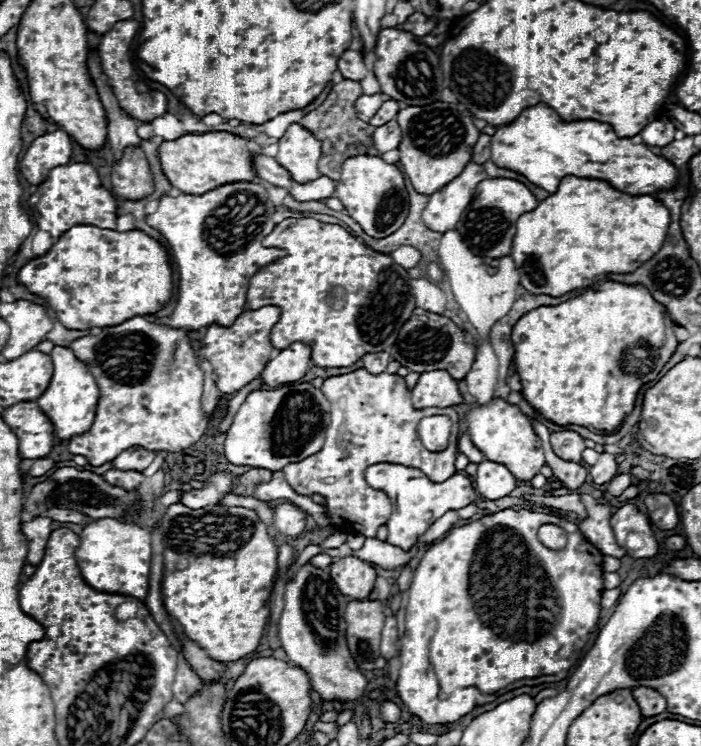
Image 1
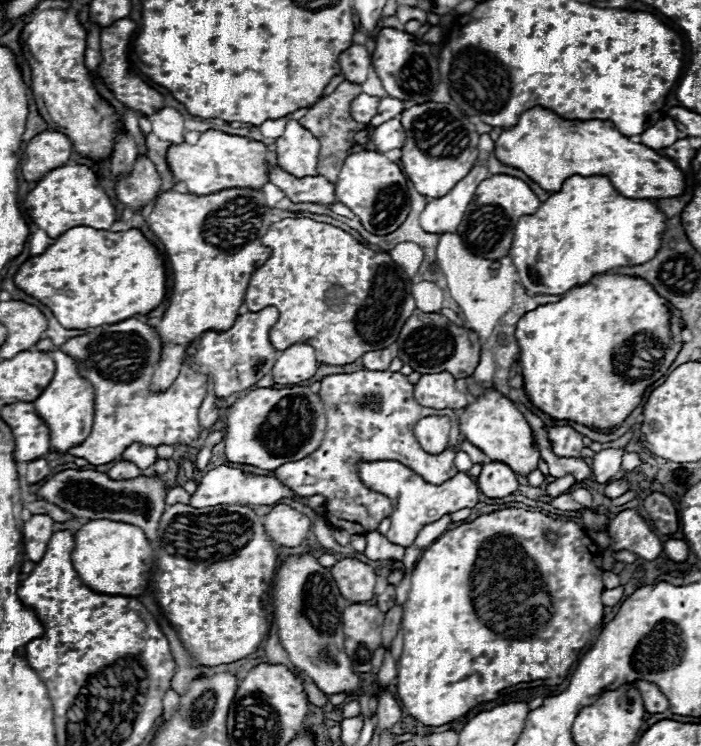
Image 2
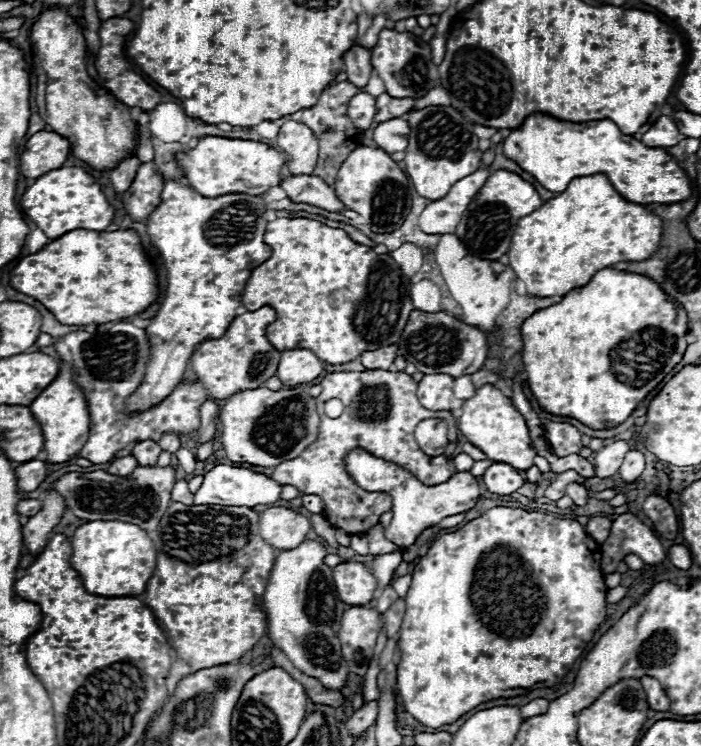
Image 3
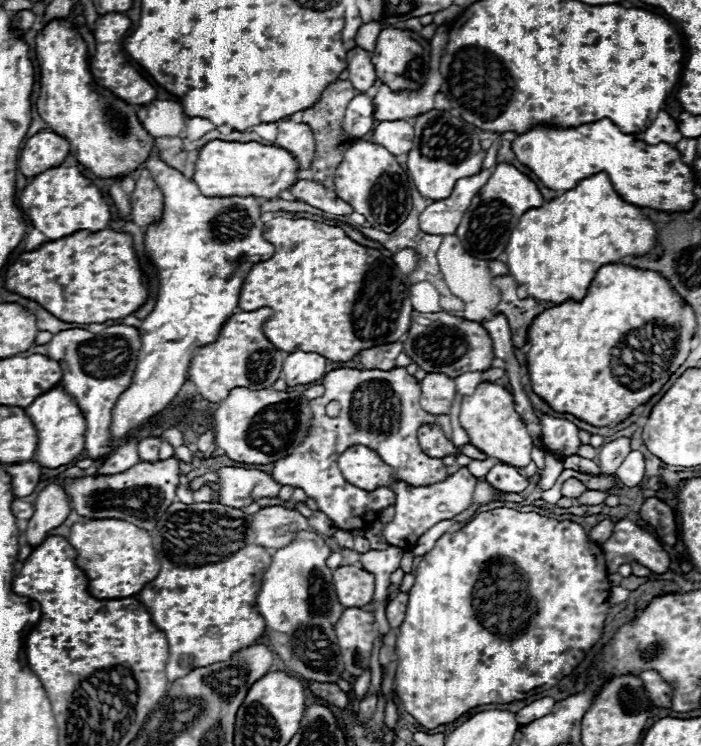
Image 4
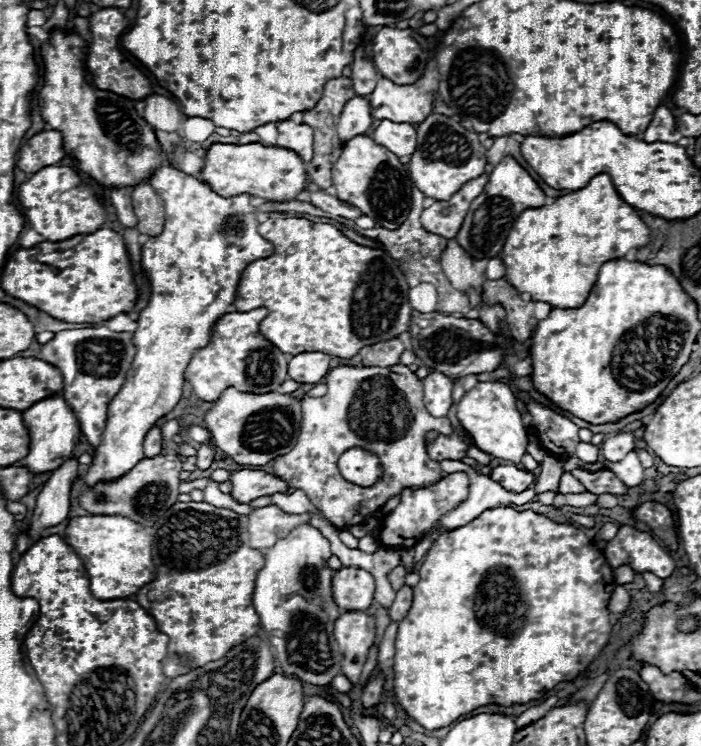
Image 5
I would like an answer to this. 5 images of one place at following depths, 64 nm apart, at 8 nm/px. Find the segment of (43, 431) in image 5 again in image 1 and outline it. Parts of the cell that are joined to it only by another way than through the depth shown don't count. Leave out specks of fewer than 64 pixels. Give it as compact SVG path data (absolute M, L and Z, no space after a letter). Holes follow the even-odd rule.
M56 346L50 352L50 358L54 362L54 376L52 376L46 392L36 400L36 404L54 424L56 440L58 442L70 442L74 436L80 436L86 430L90 430L94 416L96 416L98 386L94 382L92 374L88 372L88 368L74 356L74 352L70 348Z

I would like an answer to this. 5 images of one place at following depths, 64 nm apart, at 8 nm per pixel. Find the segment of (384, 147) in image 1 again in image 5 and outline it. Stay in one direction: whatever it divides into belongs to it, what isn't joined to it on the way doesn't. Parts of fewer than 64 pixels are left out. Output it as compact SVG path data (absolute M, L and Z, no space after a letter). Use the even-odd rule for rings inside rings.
M382 120L380 126L372 134L374 142L380 146L386 146L392 154L400 156L412 156L416 150L416 128L408 122L390 122Z

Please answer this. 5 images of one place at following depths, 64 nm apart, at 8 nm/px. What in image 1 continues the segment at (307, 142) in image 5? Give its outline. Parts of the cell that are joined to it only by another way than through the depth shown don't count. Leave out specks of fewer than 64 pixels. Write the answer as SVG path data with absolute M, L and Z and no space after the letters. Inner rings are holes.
M290 124L286 134L278 140L276 162L284 166L296 182L308 182L320 176L318 160L320 140L300 124Z

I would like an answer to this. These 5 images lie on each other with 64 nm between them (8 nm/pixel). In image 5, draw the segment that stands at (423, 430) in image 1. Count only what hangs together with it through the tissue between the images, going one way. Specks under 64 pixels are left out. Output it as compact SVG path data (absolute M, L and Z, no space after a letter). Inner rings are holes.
M466 430L460 432L452 432L450 436L440 434L430 446L428 446L428 454L434 460L462 460L468 452L468 448L474 446L470 434Z

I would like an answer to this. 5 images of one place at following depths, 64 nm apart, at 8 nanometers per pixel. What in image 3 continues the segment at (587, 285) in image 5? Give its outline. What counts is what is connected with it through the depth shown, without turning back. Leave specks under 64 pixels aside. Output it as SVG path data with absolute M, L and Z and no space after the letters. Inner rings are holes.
M594 174L594 176L574 178L562 194L546 200L538 210L530 212L528 216L522 216L516 224L506 254L510 258L510 268L514 270L516 278L526 284L530 296L538 296L538 298L566 296L574 288L586 286L590 278L602 268L614 266L622 260L640 262L650 258L658 248L660 232L662 232L662 222L658 216L654 216L642 204L624 200L604 174Z

